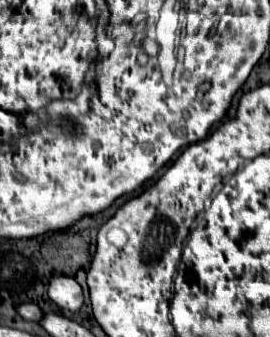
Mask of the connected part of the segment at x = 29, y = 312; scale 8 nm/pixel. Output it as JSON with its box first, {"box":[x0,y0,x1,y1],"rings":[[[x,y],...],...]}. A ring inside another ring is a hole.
{"box":[16,302,42,320],"rings":[[[23,302],[16,306],[16,312],[24,318],[24,320],[40,320],[42,318],[42,310],[35,303]]]}

